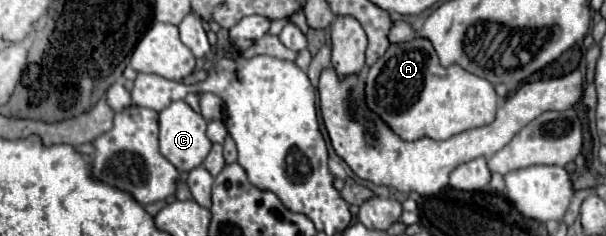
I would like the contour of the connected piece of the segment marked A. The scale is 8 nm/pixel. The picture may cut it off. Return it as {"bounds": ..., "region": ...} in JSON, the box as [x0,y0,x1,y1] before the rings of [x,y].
{"bounds":[366,37,498,141],"region":[[[416,37],[412,41],[392,43],[370,67],[366,77],[366,103],[404,141],[422,137],[440,141],[472,127],[490,125],[496,117],[498,95],[490,81],[460,65],[442,67],[432,43],[424,37]]]}

